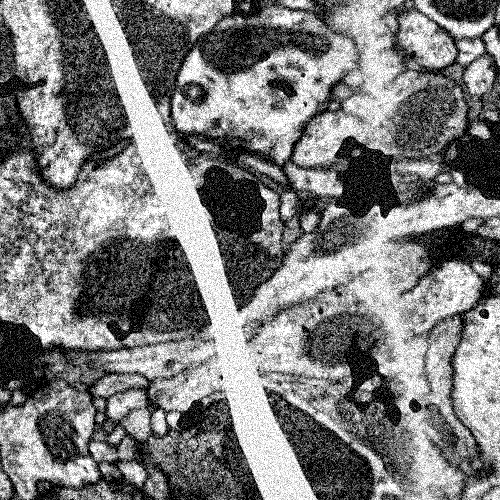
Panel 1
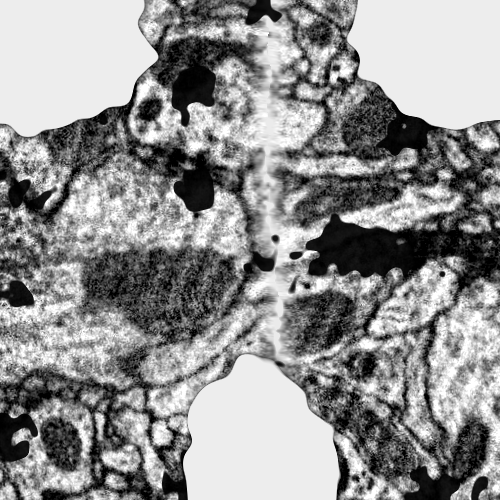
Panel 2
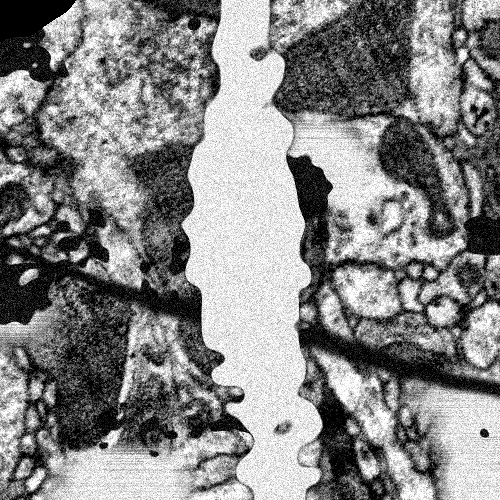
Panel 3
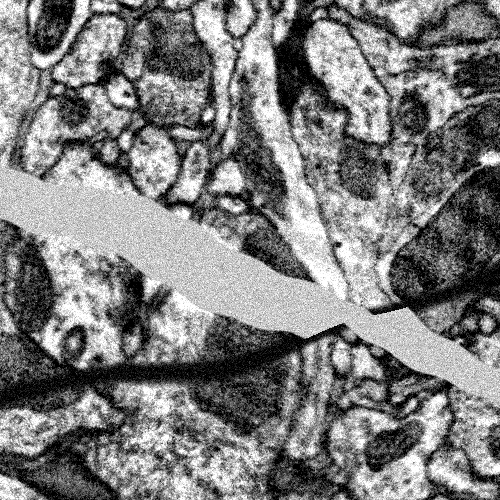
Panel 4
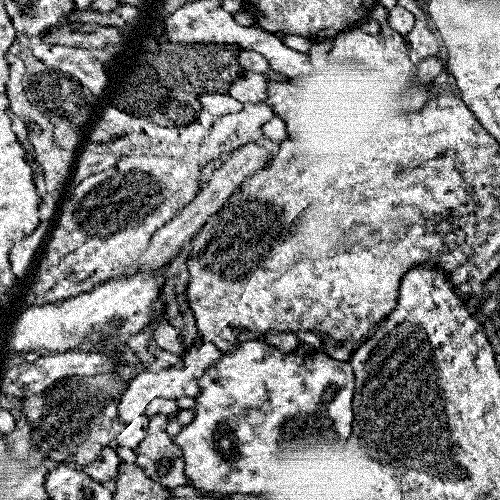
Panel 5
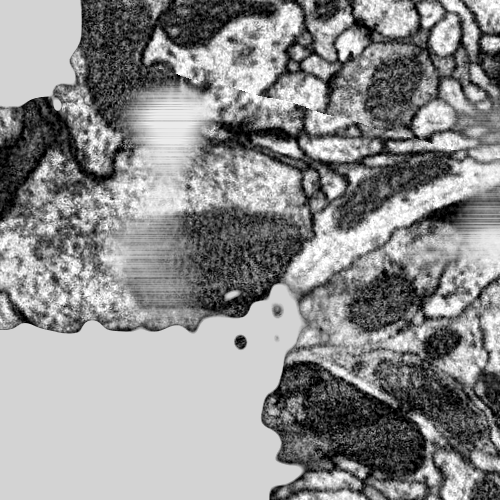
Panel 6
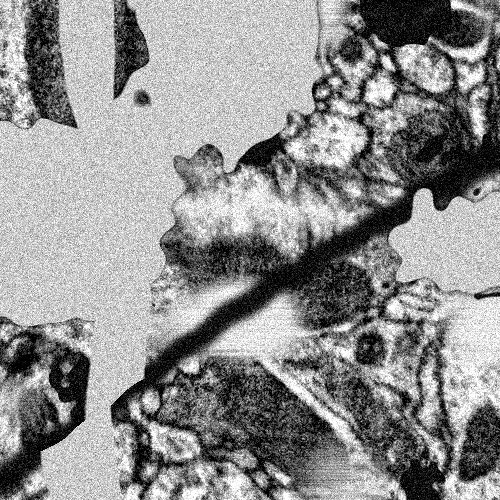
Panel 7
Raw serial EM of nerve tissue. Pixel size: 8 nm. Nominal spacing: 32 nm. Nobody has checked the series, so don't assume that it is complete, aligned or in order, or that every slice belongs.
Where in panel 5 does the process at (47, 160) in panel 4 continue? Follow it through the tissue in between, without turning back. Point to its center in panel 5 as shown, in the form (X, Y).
(160, 459)

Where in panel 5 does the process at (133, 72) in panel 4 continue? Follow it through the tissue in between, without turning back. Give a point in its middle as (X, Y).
(78, 413)

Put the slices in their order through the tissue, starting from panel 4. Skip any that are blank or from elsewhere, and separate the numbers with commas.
4, 6, 1, 3, 2, 7, 5

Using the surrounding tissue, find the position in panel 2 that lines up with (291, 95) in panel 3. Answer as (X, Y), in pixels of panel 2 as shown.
(85, 144)

